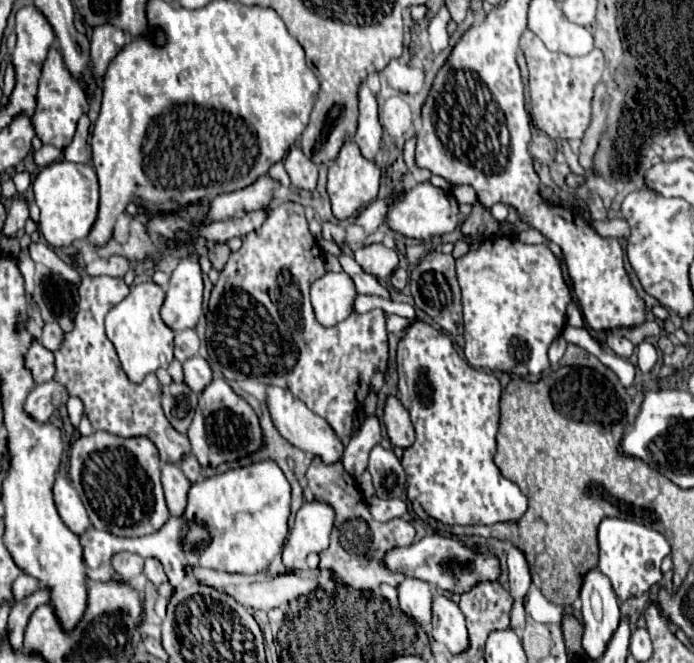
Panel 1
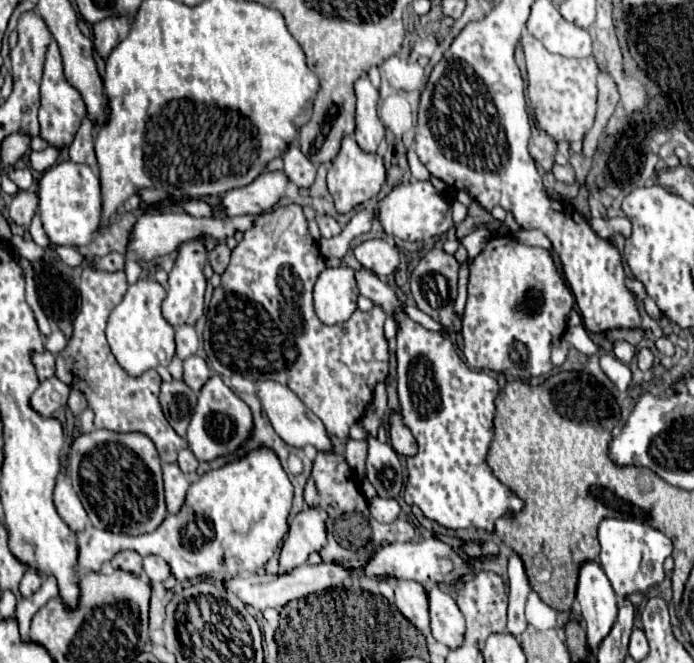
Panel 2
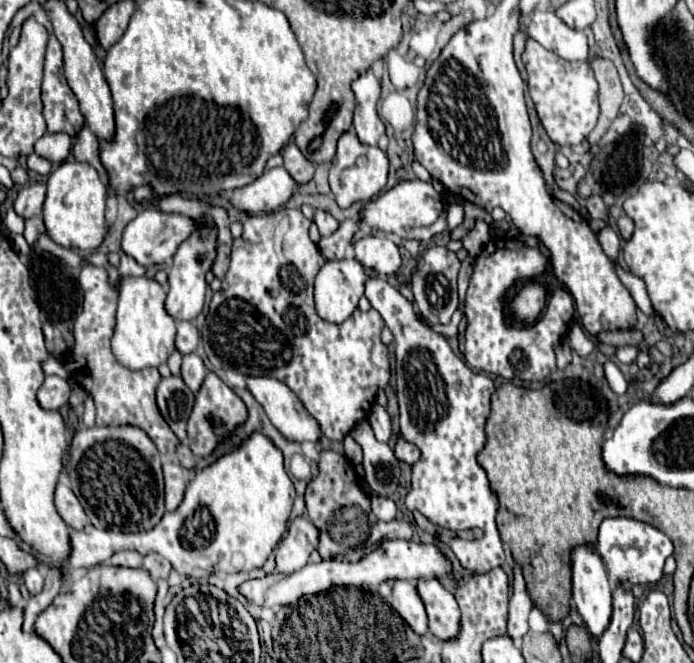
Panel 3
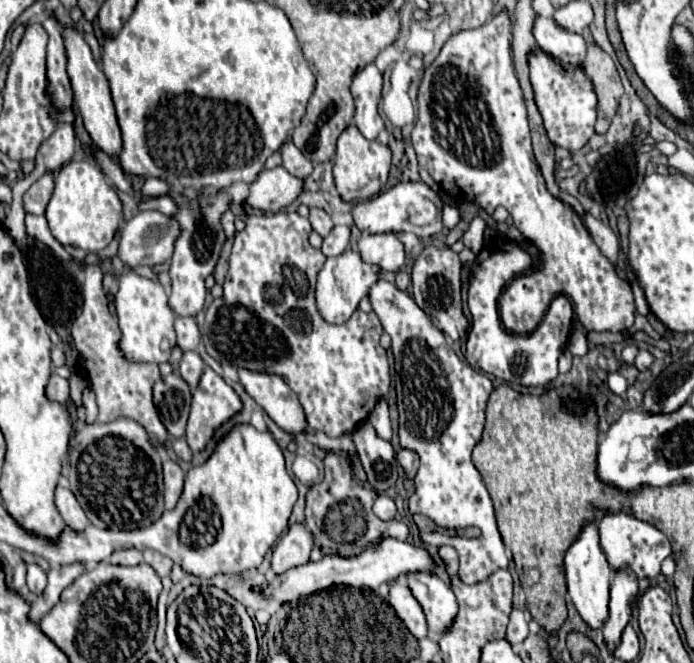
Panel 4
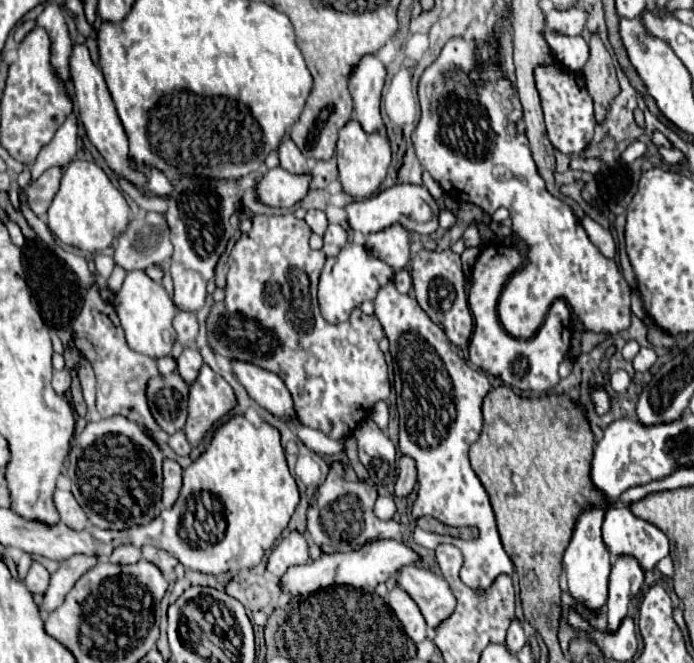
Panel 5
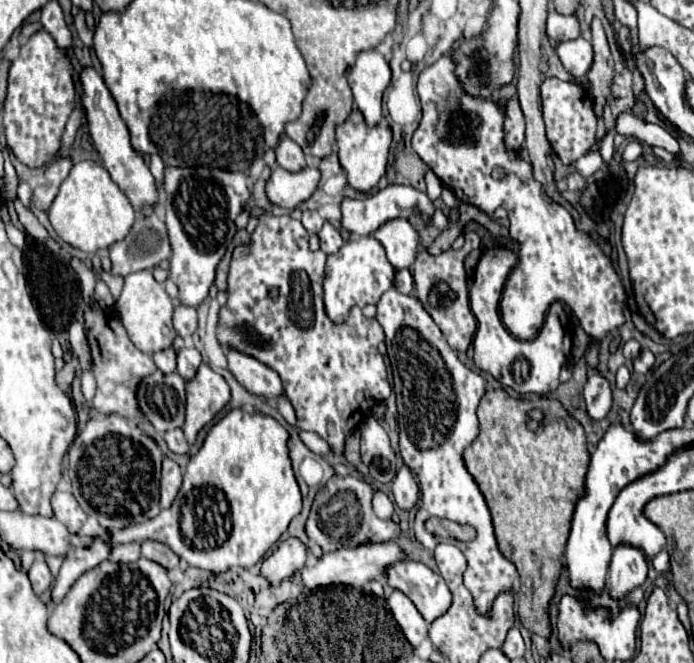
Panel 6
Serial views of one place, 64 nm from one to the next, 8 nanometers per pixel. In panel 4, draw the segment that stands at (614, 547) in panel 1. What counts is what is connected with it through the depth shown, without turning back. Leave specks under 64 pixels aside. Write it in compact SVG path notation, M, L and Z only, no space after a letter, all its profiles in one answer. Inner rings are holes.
M608 514L600 522L602 526L602 552L608 558L612 570L632 570L638 578L656 578L660 574L660 564L666 556L672 554L668 538L654 526L644 526L642 520L636 520L628 514Z

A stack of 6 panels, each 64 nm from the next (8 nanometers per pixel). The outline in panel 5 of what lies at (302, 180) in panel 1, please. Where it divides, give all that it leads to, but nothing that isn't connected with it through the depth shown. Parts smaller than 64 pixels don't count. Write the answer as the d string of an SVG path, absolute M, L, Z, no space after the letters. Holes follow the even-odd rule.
M286 136L278 148L280 154L280 166L292 174L308 174L308 160L298 150L298 146Z

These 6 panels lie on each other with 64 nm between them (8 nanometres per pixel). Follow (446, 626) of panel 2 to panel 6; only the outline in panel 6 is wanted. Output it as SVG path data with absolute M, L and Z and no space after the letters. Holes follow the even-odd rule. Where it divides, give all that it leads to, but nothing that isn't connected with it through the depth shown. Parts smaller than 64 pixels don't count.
M400 560L392 564L386 572L386 580L416 604L428 624L448 612L452 604L452 594L444 578L420 562Z

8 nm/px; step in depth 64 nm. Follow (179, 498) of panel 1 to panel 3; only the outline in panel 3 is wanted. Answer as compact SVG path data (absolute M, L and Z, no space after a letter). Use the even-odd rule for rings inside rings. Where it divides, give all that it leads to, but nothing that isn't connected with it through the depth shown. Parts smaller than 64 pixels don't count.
M178 462L164 464L164 482L166 482L166 510L172 512L180 506L184 490L188 486L188 472Z

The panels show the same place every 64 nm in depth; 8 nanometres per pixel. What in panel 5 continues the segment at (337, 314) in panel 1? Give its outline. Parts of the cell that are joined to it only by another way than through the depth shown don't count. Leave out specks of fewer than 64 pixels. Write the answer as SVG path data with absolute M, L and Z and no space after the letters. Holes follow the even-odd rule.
M348 244L340 250L338 256L328 258L324 264L320 284L318 284L320 312L332 324L346 322L354 308L358 308L364 300L374 300L378 288L388 284L390 280L392 280L392 268L388 268L388 264L370 256L366 246Z

